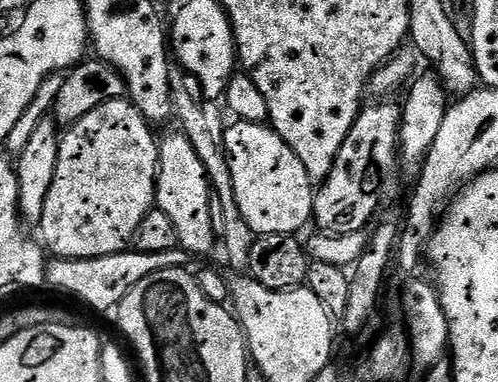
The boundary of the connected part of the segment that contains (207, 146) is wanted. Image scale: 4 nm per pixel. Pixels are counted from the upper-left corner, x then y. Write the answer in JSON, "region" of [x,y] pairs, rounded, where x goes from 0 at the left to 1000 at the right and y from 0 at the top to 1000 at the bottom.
{"region":[[[349,168],[341,175],[341,259],[349,264],[353,319],[361,327],[363,348],[386,366],[394,387],[394,408],[410,427],[410,440],[422,463],[422,492],[428,508],[442,513],[444,550],[450,552],[450,607],[442,618],[442,644],[454,652],[454,675],[470,712],[486,712],[502,694],[506,639],[514,620],[510,602],[498,597],[498,576],[482,565],[482,534],[474,534],[474,492],[466,482],[466,440],[454,406],[454,335],[456,312],[446,312],[450,288],[428,257],[410,251],[410,230],[402,230],[402,209],[386,199],[386,188]]]}

